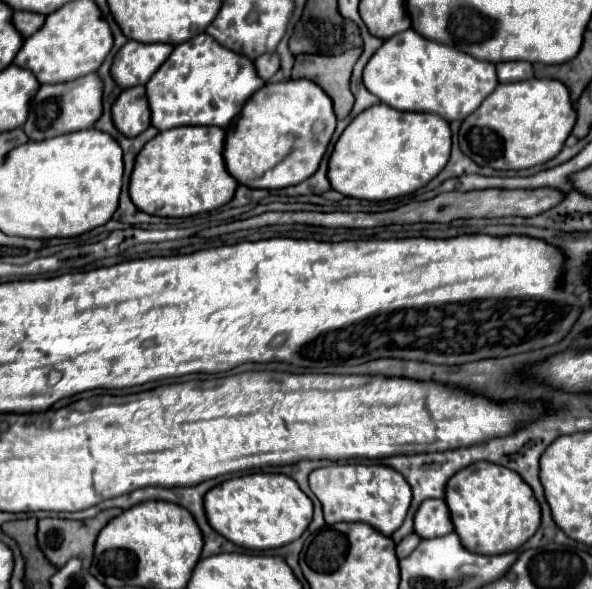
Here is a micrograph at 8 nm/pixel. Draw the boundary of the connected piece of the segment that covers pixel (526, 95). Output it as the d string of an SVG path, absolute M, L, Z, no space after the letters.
M532 78L524 82L498 84L476 114L470 114L462 122L460 148L478 166L490 166L496 170L532 168L560 154L574 124L576 110L568 88L560 80Z

